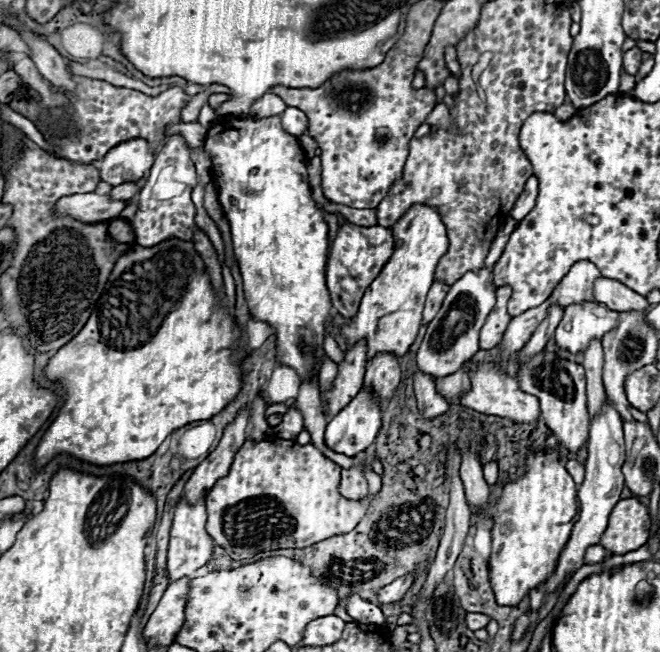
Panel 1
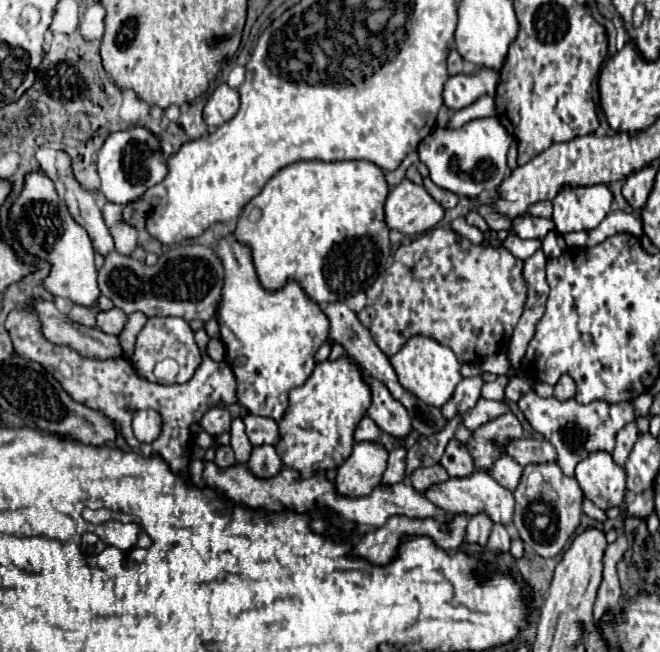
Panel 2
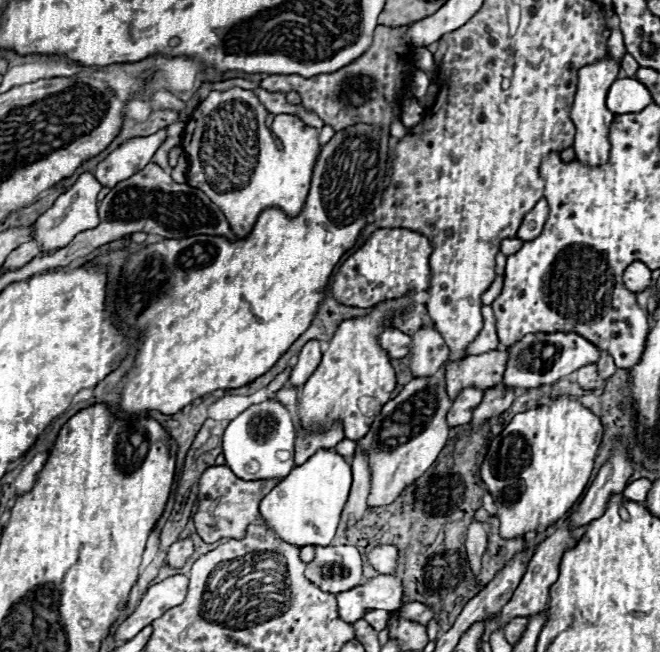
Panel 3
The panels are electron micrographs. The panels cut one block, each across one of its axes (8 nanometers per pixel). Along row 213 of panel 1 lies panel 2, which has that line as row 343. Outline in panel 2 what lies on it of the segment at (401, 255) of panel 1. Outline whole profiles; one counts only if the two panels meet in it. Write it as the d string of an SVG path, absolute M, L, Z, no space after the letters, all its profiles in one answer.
M426 336L410 338L402 346L402 350L390 358L390 364L394 366L398 380L400 380L404 390L414 394L424 404L430 404L430 406L436 406L436 408L442 408L452 398L458 382L462 380L460 362L456 360L454 352L450 348L438 344L436 340L426 338Z

